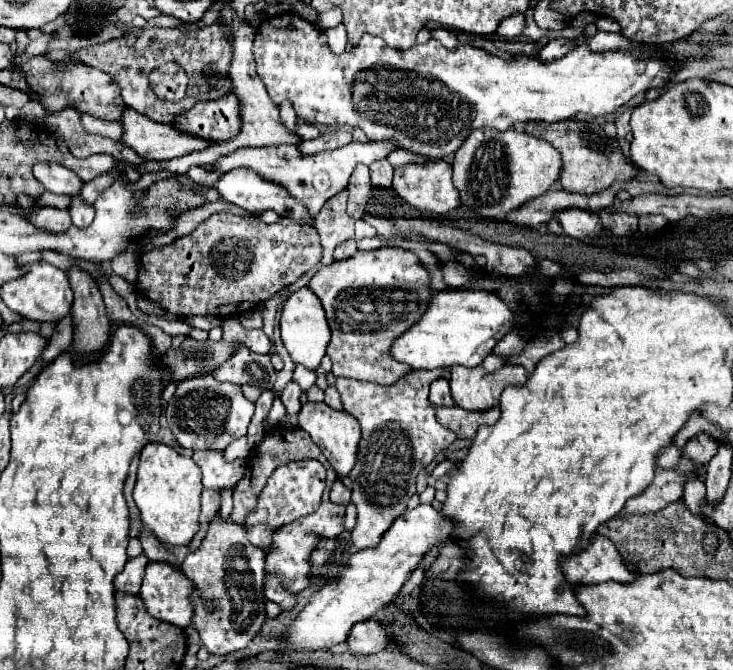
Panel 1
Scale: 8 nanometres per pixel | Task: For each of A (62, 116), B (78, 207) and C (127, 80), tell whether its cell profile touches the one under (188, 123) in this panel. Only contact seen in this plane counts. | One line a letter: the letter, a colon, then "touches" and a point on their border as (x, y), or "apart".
A: apart
B: apart
C: touches (199, 101)

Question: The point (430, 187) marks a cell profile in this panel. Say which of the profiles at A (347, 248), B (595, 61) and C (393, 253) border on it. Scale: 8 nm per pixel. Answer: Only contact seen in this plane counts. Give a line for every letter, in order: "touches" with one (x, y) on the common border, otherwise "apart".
A: apart
B: touches (434, 159)
C: apart

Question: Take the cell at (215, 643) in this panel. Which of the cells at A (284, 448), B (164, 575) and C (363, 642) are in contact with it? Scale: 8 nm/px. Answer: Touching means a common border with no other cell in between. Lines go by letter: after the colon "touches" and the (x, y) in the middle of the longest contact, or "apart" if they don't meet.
A: touches (235, 521)
B: touches (189, 593)
C: apart

